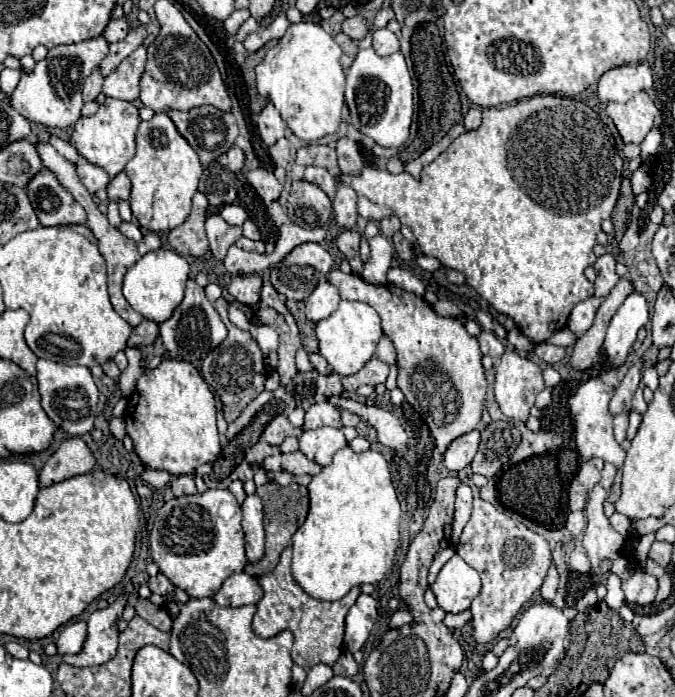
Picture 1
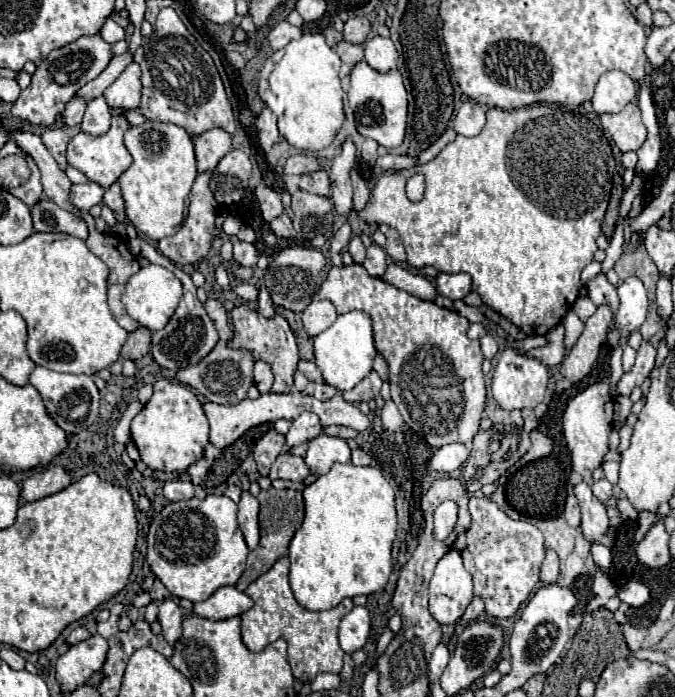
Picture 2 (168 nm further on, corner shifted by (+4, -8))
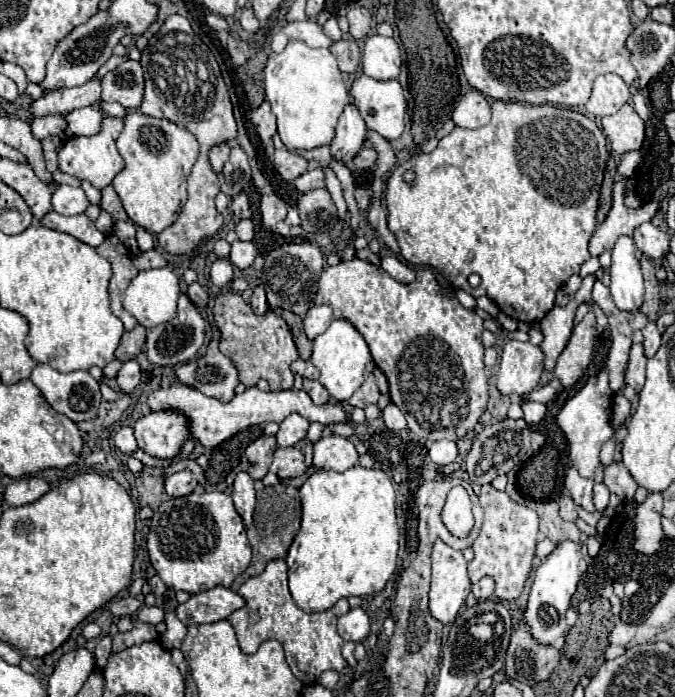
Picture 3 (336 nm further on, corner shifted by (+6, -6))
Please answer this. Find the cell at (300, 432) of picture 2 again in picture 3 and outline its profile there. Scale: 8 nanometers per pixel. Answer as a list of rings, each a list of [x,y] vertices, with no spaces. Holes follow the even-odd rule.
[[[290,414],[282,424],[280,424],[280,430],[276,434],[276,440],[278,440],[278,446],[280,448],[286,448],[286,446],[296,446],[298,442],[302,442],[306,438],[306,432],[308,432],[308,426],[310,422],[306,418],[302,418],[300,414]]]

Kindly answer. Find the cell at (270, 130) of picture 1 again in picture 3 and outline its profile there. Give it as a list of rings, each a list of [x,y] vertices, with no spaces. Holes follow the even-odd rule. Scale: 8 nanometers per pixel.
[[[262,102],[262,106],[252,112],[252,124],[256,126],[256,132],[262,138],[264,146],[270,146],[272,136],[276,134],[276,118],[274,118],[268,102]]]

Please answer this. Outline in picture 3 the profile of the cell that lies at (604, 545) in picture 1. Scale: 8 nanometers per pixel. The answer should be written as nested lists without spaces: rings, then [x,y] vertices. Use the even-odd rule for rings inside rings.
[[[570,468],[568,474],[566,474],[566,480],[564,480],[564,486],[570,490],[572,500],[578,506],[582,506],[588,512],[594,512],[594,502],[592,502],[592,486],[594,486],[594,482],[592,480],[580,478],[576,468]]]

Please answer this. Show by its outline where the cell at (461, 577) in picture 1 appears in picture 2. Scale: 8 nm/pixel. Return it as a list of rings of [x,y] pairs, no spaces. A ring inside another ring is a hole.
[[[450,550],[430,580],[430,614],[440,624],[456,624],[472,600],[472,576],[462,566],[458,550]]]

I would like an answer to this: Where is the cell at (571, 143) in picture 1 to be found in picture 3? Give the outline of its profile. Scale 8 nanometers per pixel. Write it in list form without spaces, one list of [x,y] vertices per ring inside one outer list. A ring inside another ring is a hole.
[[[492,102],[492,120],[490,120],[488,126],[482,126],[482,128],[476,128],[476,130],[454,128],[448,136],[444,136],[438,142],[438,146],[430,154],[410,158],[408,162],[396,166],[390,172],[390,176],[386,180],[386,192],[384,192],[384,198],[386,198],[386,204],[388,204],[388,228],[394,232],[396,240],[402,248],[402,256],[408,264],[412,264],[416,268],[418,266],[434,268],[450,284],[454,284],[454,288],[462,288],[472,296],[488,296],[490,300],[496,302],[496,306],[506,316],[510,316],[518,322],[538,324],[552,310],[558,288],[562,288],[564,282],[572,274],[578,274],[580,266],[590,258],[588,242],[590,242],[590,236],[594,234],[594,228],[596,228],[598,196],[600,196],[600,186],[602,186],[606,162],[608,162],[606,138],[600,132],[600,128],[596,126],[596,122],[592,122],[584,114],[574,112],[574,110],[566,110],[566,108],[558,108],[558,106],[552,106],[552,104],[534,106],[534,104],[518,104],[518,102],[516,104],[512,104],[512,102],[510,104],[508,102]],[[408,168],[412,168],[416,172],[416,180],[412,184],[406,184],[404,178],[402,178]],[[470,274],[478,274],[482,278],[478,288],[472,288],[468,284]]]

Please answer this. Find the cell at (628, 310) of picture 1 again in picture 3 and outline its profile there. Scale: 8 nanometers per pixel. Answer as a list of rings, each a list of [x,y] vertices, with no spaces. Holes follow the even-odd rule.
[[[620,236],[612,248],[610,292],[616,306],[626,312],[640,310],[644,300],[644,280],[634,250],[634,240],[630,236]]]

